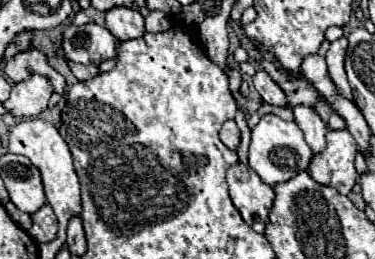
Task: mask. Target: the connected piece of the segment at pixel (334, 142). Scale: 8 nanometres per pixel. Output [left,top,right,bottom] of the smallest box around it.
[310,131,358,195]

